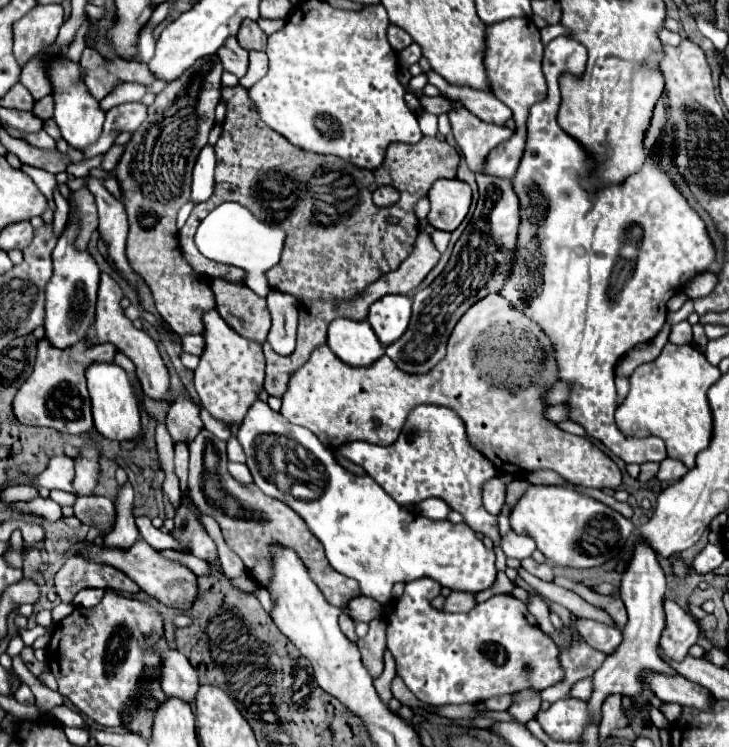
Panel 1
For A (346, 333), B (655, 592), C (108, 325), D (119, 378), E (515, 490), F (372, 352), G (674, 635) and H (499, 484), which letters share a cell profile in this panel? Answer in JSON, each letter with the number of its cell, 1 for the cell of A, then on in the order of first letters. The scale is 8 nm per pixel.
{"A":1,"B":2,"C":3,"D":4,"E":5,"F":1,"G":6,"H":7}

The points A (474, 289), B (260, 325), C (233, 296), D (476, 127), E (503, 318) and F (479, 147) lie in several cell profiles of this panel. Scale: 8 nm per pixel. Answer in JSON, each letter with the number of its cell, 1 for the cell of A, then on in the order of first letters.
{"A":1,"B":2,"C":2,"D":3,"E":4,"F":3}

